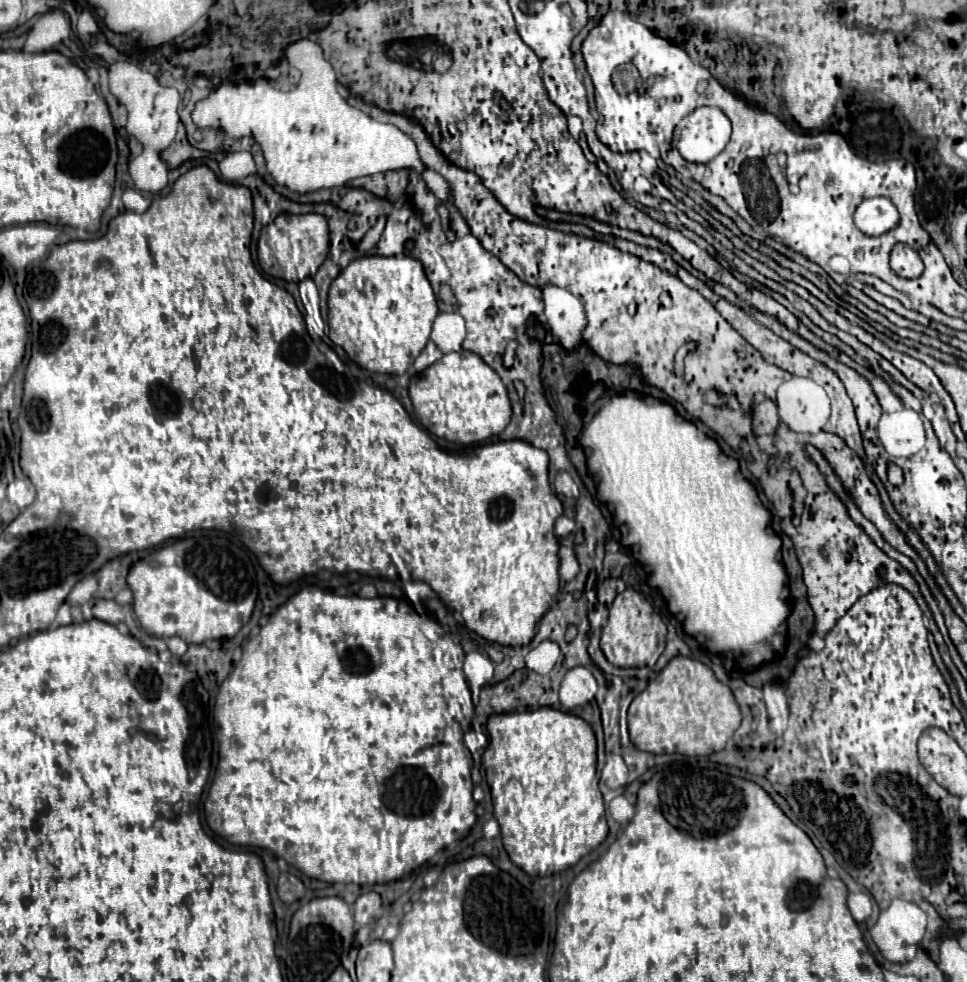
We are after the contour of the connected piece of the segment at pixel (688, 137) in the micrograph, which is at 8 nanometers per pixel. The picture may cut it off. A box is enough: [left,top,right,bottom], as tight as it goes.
[678,108,730,164]

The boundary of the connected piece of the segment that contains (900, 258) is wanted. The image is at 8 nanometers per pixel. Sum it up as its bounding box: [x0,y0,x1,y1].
[890,244,924,278]

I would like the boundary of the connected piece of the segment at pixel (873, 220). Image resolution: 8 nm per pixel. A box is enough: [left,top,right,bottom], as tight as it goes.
[854,198,898,236]

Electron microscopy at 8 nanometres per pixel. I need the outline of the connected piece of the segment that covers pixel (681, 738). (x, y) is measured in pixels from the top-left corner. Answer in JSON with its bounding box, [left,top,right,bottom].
[628,656,740,756]

